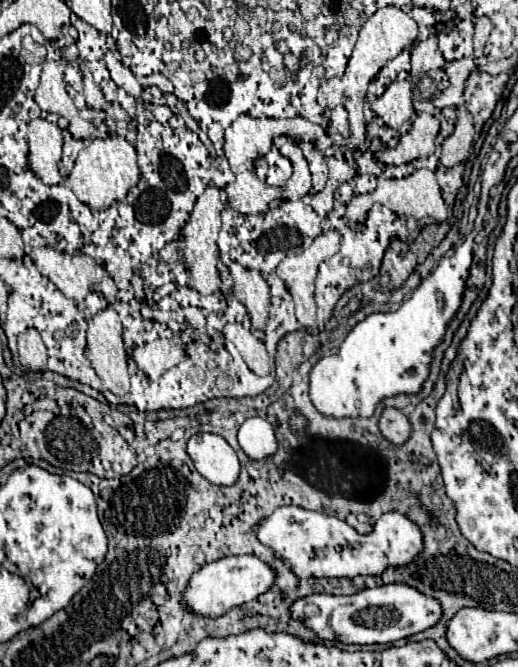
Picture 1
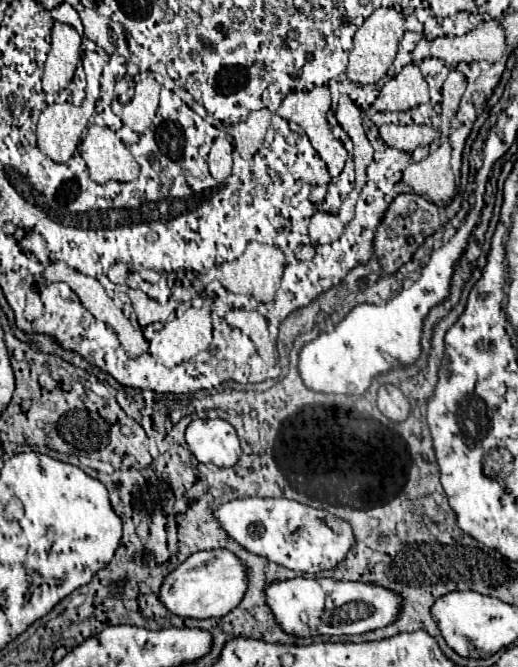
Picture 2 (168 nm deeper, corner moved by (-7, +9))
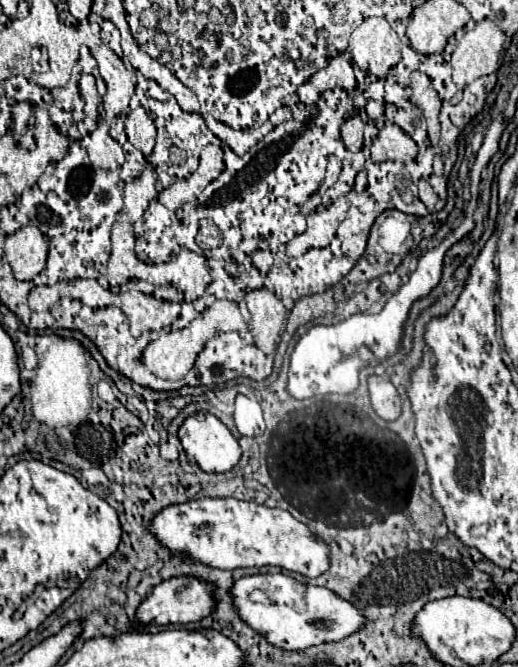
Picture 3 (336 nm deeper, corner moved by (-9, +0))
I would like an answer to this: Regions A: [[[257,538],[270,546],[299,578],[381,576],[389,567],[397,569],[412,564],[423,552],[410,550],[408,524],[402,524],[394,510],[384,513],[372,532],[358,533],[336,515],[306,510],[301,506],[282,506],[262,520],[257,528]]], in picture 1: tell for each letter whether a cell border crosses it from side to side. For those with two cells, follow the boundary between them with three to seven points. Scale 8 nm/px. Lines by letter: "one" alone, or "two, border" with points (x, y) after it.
A: one

